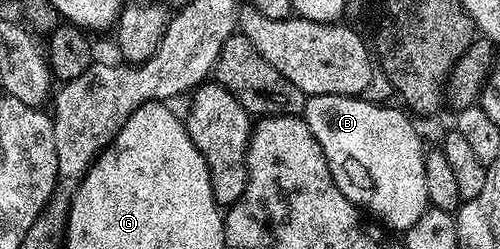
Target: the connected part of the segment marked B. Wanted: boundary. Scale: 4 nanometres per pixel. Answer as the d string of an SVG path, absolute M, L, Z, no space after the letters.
M309 95L301 117L325 153L337 189L392 232L405 233L429 206L423 160L425 146L407 120L408 112L396 107L382 107L370 103L367 97L353 95Z

